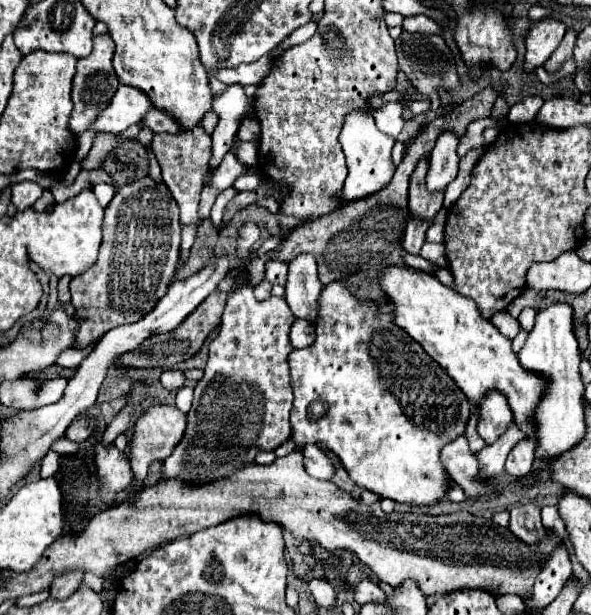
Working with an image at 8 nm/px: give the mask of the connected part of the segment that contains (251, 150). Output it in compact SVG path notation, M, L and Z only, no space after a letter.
M239 140L235 146L235 152L243 164L249 164L249 166L257 164L257 142L241 142Z

